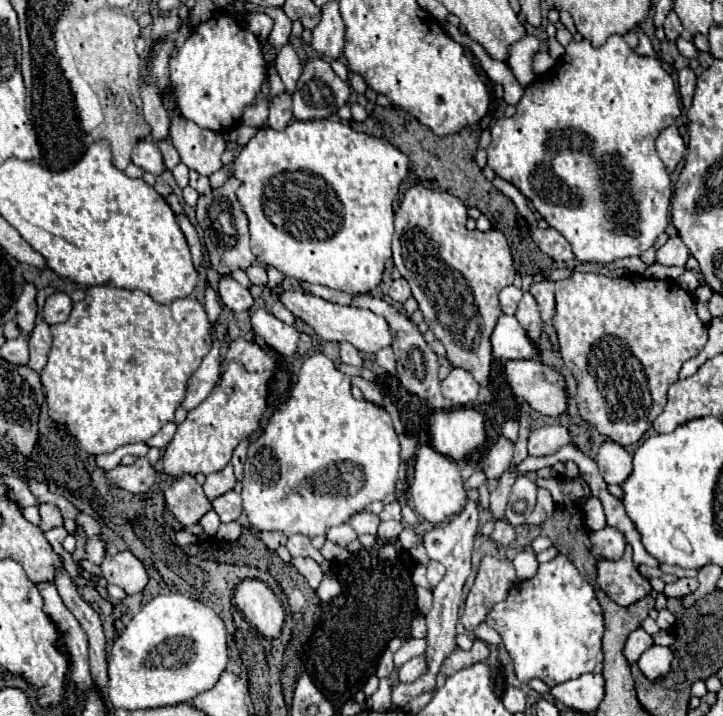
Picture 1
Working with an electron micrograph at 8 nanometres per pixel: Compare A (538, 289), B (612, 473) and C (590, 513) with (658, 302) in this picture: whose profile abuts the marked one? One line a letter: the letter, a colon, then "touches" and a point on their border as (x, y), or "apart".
A: touches (553, 315)
B: touches (619, 444)
C: apart

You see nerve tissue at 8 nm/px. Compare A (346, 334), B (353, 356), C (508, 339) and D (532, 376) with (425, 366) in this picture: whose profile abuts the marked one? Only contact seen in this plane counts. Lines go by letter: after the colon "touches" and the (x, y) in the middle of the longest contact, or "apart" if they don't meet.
A: touches (353, 306)
B: apart
C: apart
D: apart

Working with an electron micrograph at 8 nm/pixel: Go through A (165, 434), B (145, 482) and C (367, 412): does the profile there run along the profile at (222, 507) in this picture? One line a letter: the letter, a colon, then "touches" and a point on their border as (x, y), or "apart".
A: apart
B: apart
C: touches (241, 502)

